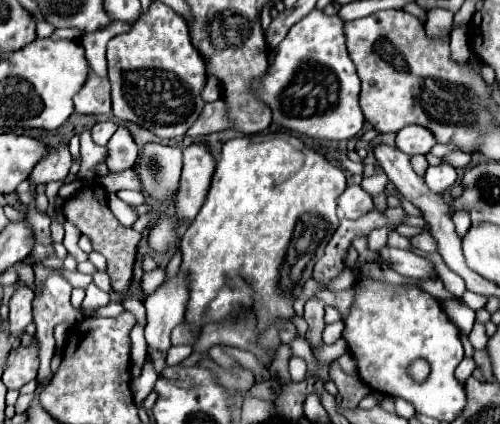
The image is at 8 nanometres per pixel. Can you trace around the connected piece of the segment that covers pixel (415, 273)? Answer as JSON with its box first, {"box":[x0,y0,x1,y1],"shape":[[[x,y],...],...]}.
{"box":[379,246,435,280],"shape":[[[383,246],[379,250],[379,256],[399,274],[403,276],[411,276],[411,278],[419,278],[419,280],[427,280],[435,274],[433,264],[415,254],[415,252],[407,252],[407,250],[399,250],[399,248],[391,248],[391,246]]]}

